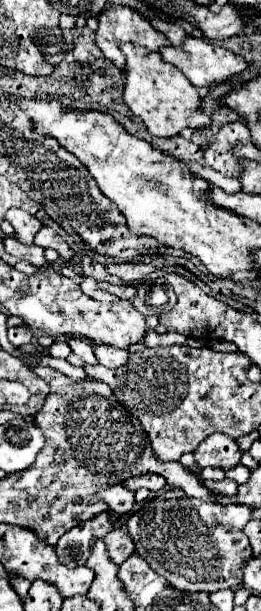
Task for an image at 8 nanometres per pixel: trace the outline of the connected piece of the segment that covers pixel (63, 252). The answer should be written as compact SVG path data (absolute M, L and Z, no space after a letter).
M43 227L43 229L37 233L35 243L41 245L41 247L45 247L45 249L51 247L51 249L59 251L61 259L65 259L65 261L71 261L71 259L75 257L75 253L69 249L69 245L67 245L67 243L55 233L55 229L51 229L51 227Z

